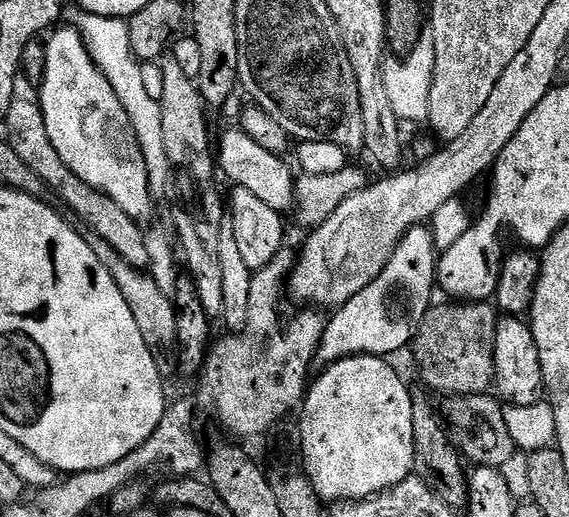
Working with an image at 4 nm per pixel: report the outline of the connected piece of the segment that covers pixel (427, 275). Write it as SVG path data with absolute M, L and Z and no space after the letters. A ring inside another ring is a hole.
M425 224L409 229L400 239L388 267L364 287L348 303L337 306L329 314L324 339L318 349L317 364L325 367L345 357L389 358L409 346L418 334L420 323L429 311L436 294L436 250L434 237Z

